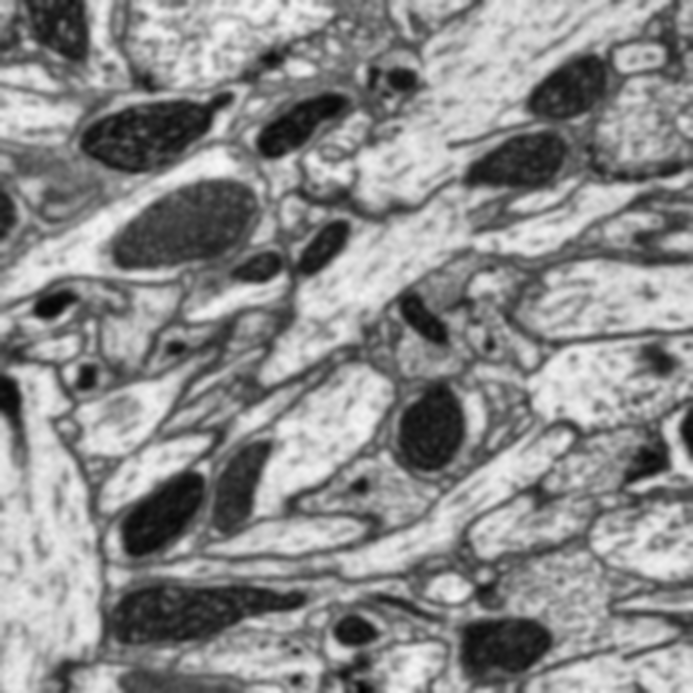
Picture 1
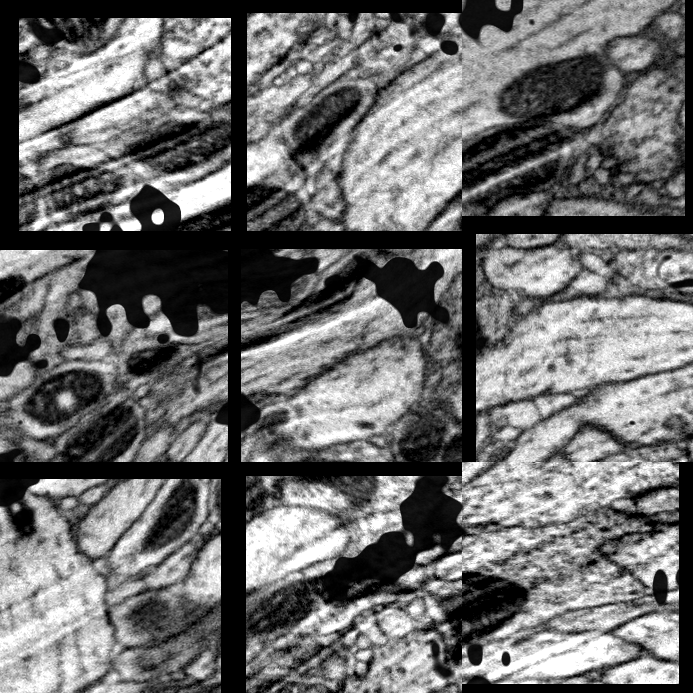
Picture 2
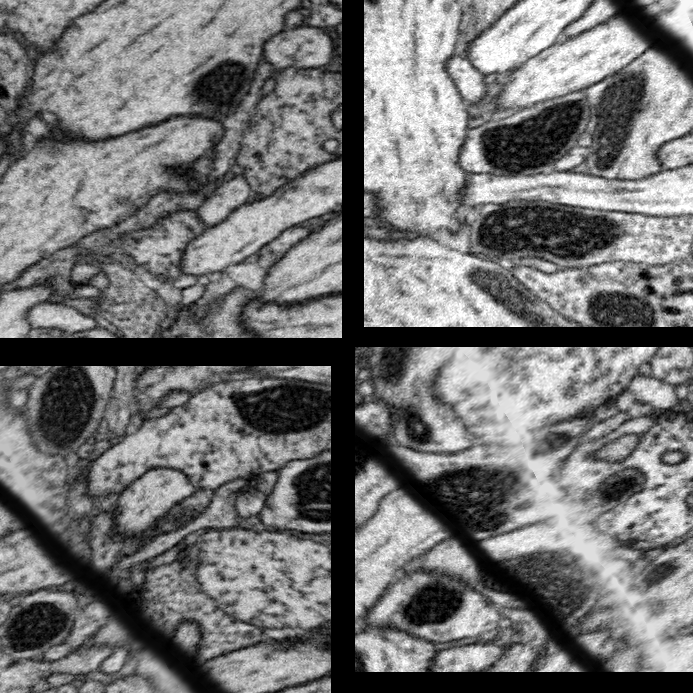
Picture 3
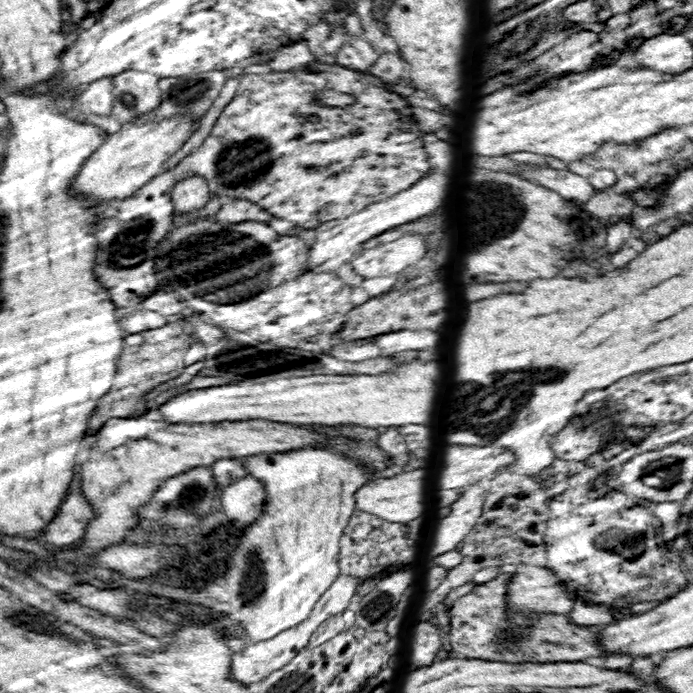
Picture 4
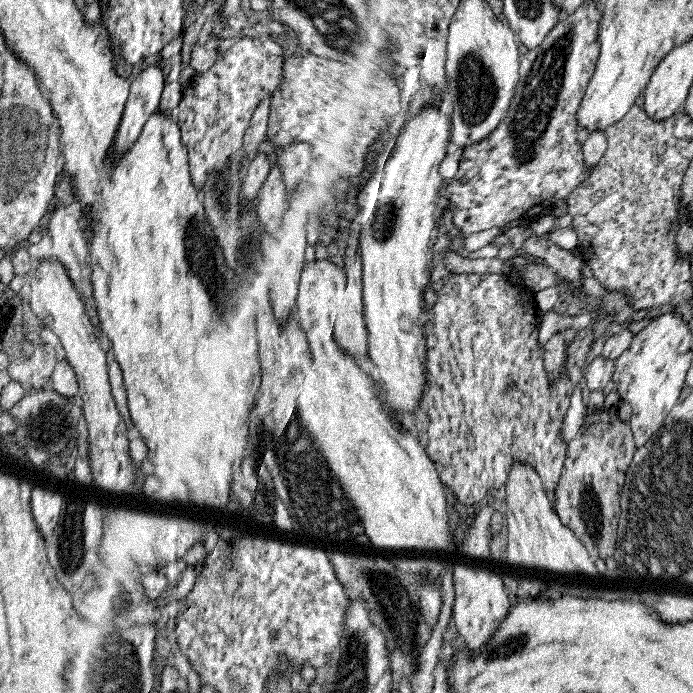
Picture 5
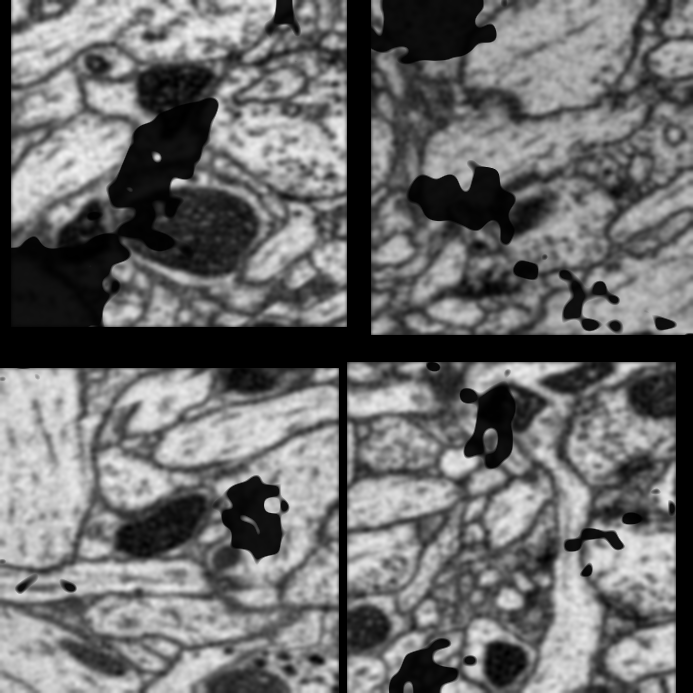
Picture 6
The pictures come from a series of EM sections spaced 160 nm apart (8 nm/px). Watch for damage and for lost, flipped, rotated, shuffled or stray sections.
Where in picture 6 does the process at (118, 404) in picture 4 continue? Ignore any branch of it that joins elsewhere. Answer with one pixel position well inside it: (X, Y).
(163, 305)

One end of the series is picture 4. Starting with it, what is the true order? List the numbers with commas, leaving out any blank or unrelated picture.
4, 6, 3, 1, 2, 5

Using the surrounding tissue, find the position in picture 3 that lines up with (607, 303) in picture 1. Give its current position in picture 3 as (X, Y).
(263, 328)

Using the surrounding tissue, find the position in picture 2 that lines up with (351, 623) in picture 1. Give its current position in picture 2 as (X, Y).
(380, 617)

